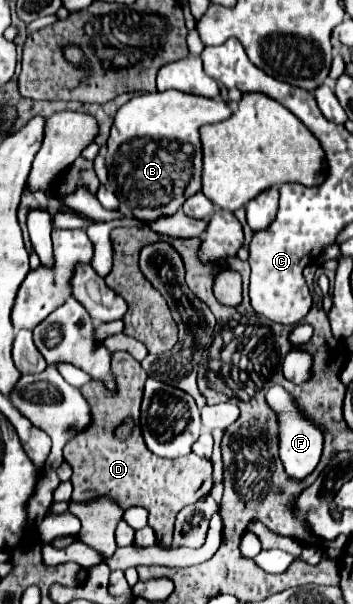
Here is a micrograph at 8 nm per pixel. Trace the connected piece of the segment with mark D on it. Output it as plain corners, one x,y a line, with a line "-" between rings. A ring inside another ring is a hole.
112,354
112,376
114,376
114,382
116,382
116,390
108,390
104,382
96,382
96,380
92,380
86,386
82,386
82,394
86,396
86,400
90,402
90,408
92,408
92,424
90,424
90,428
78,432
64,448
64,458
66,458
66,462
70,462
70,466
74,470
74,474
72,474
72,486
74,486
72,500
74,502
84,502
84,500
92,500
92,498
96,498
100,494
110,494
124,510
130,508
130,506
144,506
150,512
150,526
156,532
158,544
168,548
172,544
172,530
174,530
176,514
184,506
198,502
204,494
210,492
210,486
212,486
210,484
212,464
204,456
196,456
196,452
194,452
196,442
192,447
192,452
195,454
188,454
188,456
182,456
182,458
166,460
166,458
158,458
156,454
150,454
150,450
144,444
142,430
138,426
140,402
142,402
146,372
142,372
140,362
136,362
130,354
-
126,416
136,418
134,434
126,442
118,442
118,440
114,440
112,434
114,434
114,428
118,424
122,424
122,420

